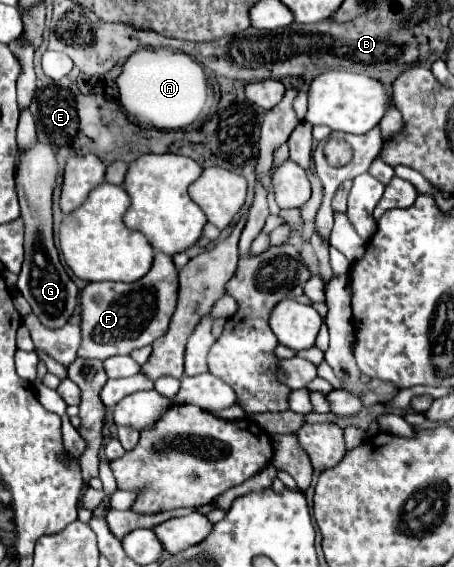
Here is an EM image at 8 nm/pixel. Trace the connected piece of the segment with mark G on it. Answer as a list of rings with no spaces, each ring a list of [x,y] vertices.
[[[36,140],[32,146],[20,152],[16,164],[16,194],[20,200],[20,216],[24,220],[24,264],[18,276],[18,290],[30,302],[38,320],[48,328],[64,326],[78,302],[78,288],[60,264],[60,256],[54,246],[52,192],[58,174],[60,168],[56,148],[52,144]]]

